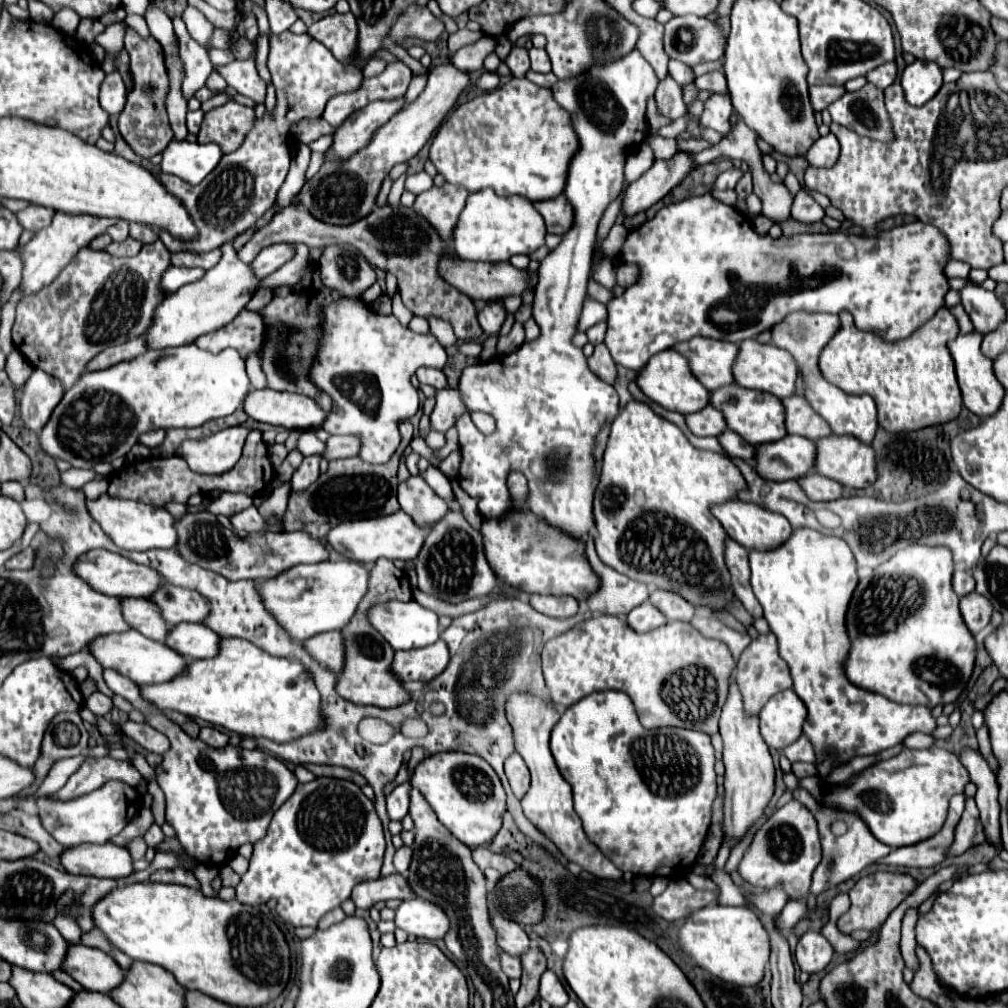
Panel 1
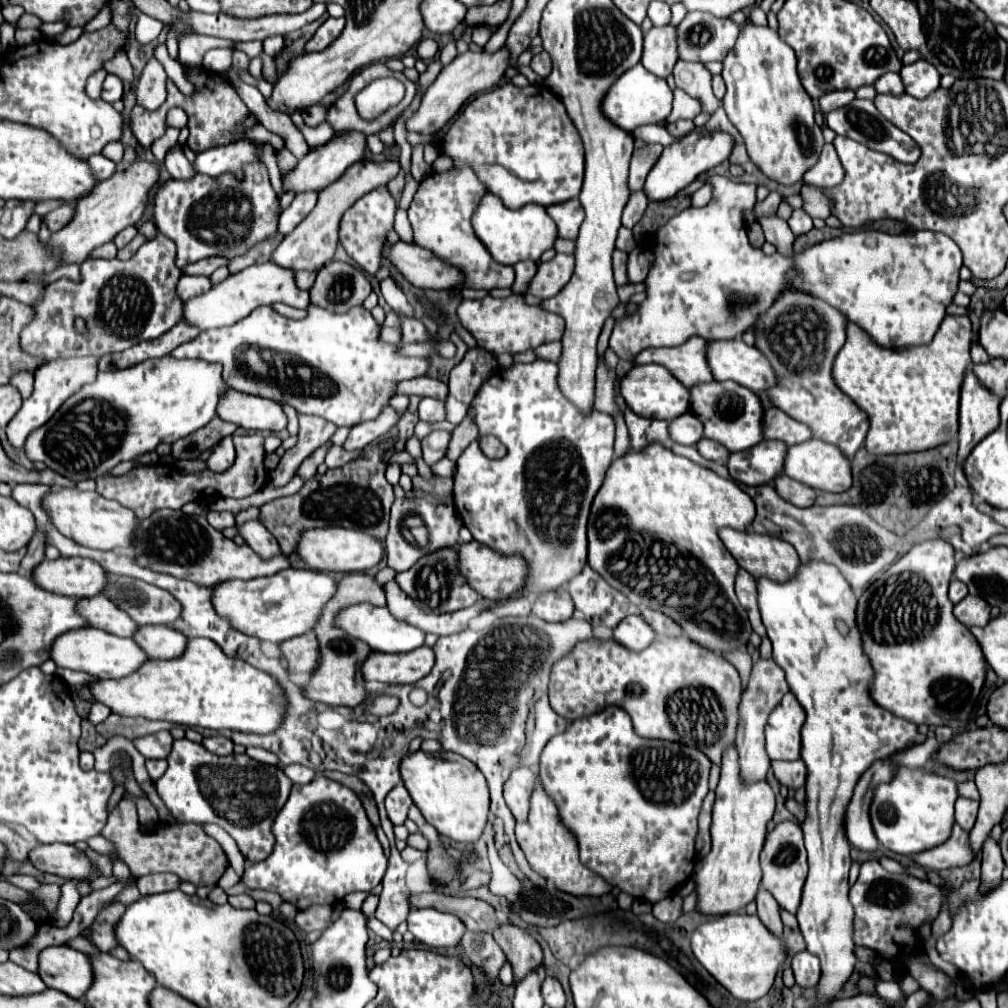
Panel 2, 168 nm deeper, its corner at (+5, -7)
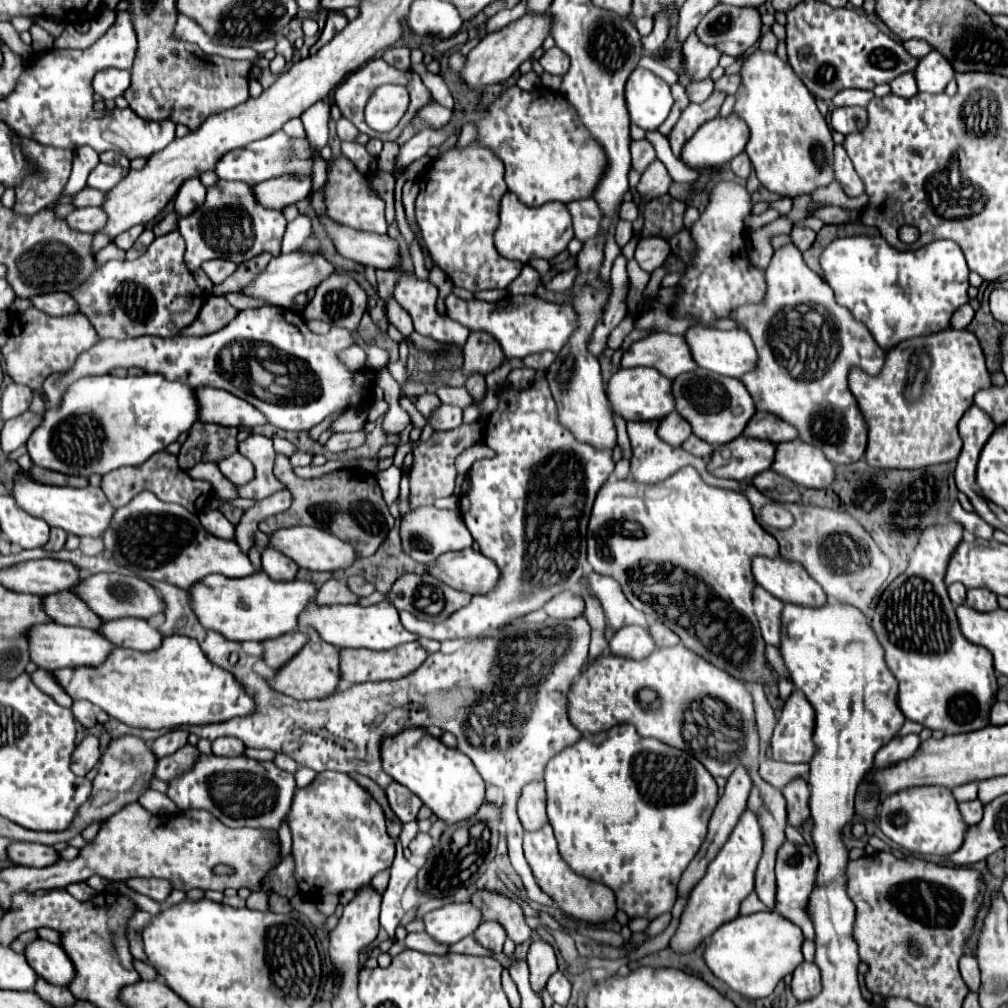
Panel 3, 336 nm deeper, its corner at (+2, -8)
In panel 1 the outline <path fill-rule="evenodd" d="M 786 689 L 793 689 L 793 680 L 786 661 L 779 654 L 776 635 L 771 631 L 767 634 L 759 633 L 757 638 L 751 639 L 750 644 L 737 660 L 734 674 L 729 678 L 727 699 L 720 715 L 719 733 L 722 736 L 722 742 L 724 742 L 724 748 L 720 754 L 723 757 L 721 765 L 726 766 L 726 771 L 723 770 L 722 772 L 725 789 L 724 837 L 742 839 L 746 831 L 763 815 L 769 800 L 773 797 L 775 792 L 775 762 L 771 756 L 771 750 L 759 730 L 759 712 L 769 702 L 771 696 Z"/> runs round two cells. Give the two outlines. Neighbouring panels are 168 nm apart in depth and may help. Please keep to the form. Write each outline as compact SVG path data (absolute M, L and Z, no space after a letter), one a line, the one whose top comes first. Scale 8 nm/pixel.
M771 631L759 633L751 639L750 644L743 650L737 660L734 671L738 689L742 693L747 714L759 715L760 709L769 702L771 696L786 689L793 689L793 680L786 661L780 656L777 638Z
M735 675L729 678L729 690L727 692L727 699L722 707L720 715L719 733L721 734L724 748L722 754L723 759L721 765L726 766L726 771L723 770L725 789L725 803L724 806L724 837L736 837L742 839L746 831L757 822L763 815L764 810L769 804L769 800L773 797L775 788L775 762L771 756L771 750L766 744L762 733L759 730L759 715L747 714L744 706L744 699L738 683L736 683Z

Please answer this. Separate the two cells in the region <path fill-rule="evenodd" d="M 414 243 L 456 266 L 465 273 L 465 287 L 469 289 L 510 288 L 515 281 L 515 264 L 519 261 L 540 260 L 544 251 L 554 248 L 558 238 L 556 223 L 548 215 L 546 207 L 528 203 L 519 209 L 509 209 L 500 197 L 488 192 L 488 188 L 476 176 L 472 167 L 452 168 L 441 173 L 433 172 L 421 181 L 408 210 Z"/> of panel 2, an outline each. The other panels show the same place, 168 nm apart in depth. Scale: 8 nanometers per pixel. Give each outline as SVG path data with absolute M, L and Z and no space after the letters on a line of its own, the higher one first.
M472 167L452 168L441 173L433 172L421 181L408 210L414 243L456 266L465 273L465 287L469 289L510 288L515 281L514 266L499 264L484 248L475 230L472 218L476 206L483 200L488 188L476 176Z
M487 192L476 206L471 223L472 229L484 248L487 248L492 260L507 266L515 266L519 261L525 260L537 262L544 251L554 248L558 238L556 223L548 215L545 206L528 203L519 209L509 209L500 197L491 192Z

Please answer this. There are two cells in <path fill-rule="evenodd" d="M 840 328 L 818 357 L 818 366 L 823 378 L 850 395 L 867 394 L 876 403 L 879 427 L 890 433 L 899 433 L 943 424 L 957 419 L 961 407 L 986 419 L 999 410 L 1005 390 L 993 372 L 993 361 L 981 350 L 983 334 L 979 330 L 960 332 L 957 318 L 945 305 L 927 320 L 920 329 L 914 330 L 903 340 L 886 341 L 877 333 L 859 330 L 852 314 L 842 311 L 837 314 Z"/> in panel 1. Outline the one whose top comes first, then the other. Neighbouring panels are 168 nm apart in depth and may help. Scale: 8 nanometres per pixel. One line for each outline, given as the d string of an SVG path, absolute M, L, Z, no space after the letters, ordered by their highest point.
M945 305L903 340L886 341L877 333L859 330L852 314L837 314L840 328L818 357L823 378L850 395L867 394L876 403L879 427L899 433L957 419L963 401L955 363L947 342L958 336L957 318Z
M979 330L959 332L956 338L947 342L948 351L951 351L955 363L957 382L961 390L963 407L986 419L999 410L1005 390L998 382L993 372L993 361L981 350L983 334Z

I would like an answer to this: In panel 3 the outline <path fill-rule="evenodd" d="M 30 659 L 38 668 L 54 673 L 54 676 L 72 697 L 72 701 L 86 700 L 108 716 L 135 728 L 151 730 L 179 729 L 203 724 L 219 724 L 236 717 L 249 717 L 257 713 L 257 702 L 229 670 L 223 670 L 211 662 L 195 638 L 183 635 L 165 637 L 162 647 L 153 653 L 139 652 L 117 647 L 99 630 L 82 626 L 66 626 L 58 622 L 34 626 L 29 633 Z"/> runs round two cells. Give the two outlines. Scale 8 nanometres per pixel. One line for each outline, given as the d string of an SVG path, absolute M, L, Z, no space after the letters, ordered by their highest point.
M49 622L46 625L34 626L29 633L30 659L38 668L49 672L60 669L74 669L87 667L87 669L99 669L113 651L117 649L106 635L100 634L99 630L91 630L82 626L66 626L58 622Z
M183 635L165 637L161 649L154 650L153 653L117 647L109 661L99 669L78 667L60 669L53 673L58 684L72 697L72 701L91 702L96 709L102 709L108 716L135 728L179 729L219 724L231 718L249 717L250 714L257 713L257 702L251 691L229 670L223 670L211 662L195 638Z

